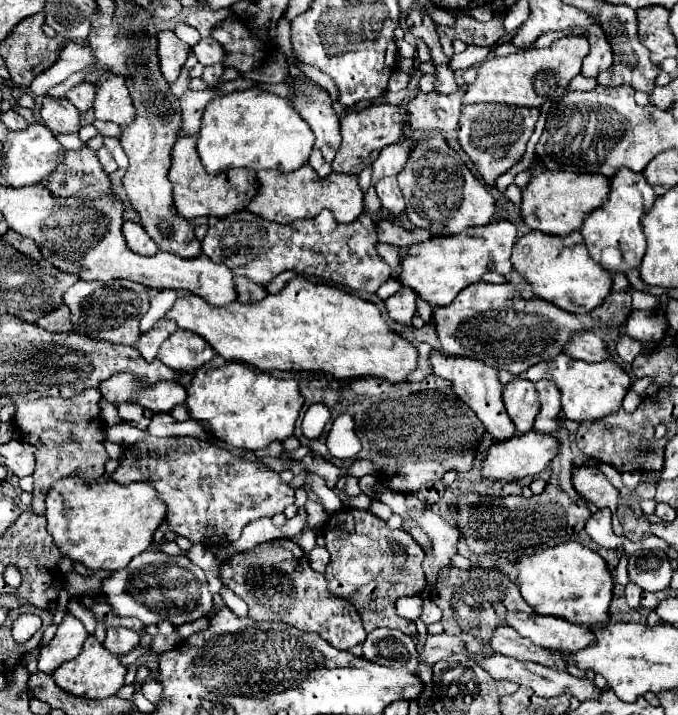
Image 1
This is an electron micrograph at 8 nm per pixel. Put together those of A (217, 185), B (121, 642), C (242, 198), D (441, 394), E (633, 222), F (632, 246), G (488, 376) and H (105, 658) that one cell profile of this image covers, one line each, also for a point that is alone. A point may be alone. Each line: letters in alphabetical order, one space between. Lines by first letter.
A C
B
D
E F
G
H

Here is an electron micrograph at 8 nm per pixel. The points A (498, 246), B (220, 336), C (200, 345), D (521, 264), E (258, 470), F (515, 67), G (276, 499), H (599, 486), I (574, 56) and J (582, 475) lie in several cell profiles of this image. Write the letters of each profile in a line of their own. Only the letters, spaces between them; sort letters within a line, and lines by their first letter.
A
B
C
D
E G
F I
H J

